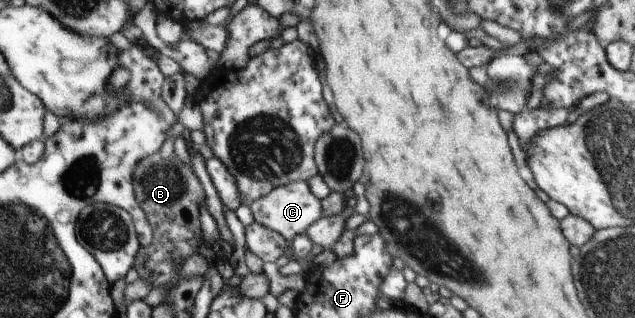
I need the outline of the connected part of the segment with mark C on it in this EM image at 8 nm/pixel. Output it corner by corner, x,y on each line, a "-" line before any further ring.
303,180
294,181
276,187
269,194
253,200
248,207
251,210
251,215
255,222
280,233
283,239
290,243
290,245
286,245
284,251
285,256
289,260
297,262
302,268
308,268
311,265
312,256
297,257
292,249
293,238
299,234
303,234
316,219
321,217
322,209
320,199
315,198
311,194
306,182

